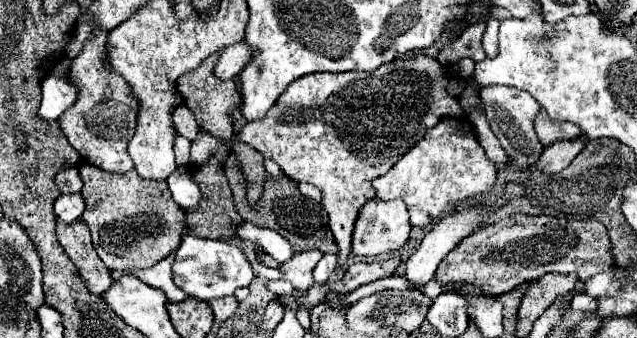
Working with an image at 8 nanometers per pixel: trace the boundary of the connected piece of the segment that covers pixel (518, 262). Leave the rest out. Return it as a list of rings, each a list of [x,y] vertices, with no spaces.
[[[511,215],[493,225],[465,237],[439,265],[435,281],[447,291],[455,291],[461,283],[475,285],[487,295],[507,293],[517,285],[537,279],[545,273],[571,273],[575,271],[581,281],[591,279],[595,273],[607,269],[613,261],[609,251],[607,229],[595,221],[569,221],[549,215]]]

